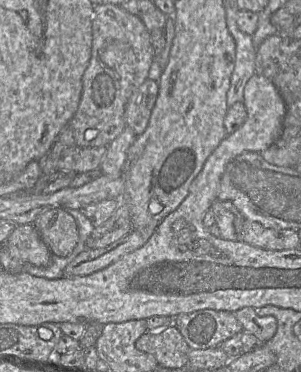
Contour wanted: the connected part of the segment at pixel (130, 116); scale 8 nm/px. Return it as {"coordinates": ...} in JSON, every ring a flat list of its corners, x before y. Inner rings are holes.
{"coordinates":[[146,79,127,102,124,120,134,133,141,135,149,122,159,92,159,83]]}

